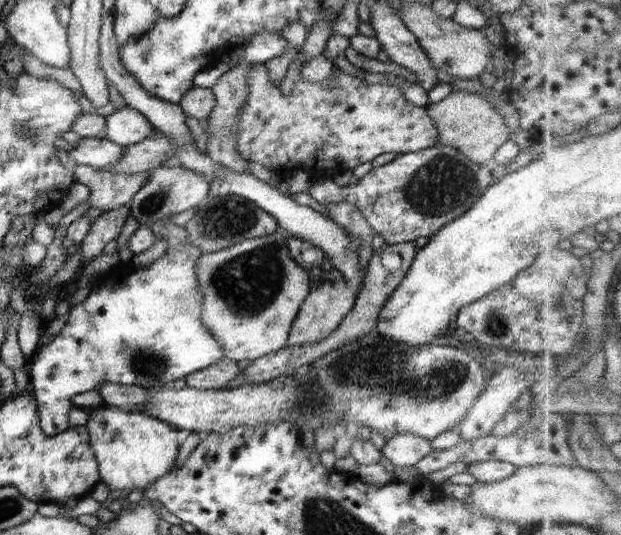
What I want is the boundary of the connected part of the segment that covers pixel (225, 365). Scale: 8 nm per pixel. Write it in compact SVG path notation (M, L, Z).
M224 358L210 367L189 373L185 378L188 387L220 390L232 379L237 379L240 374L241 369L238 368L236 361Z

